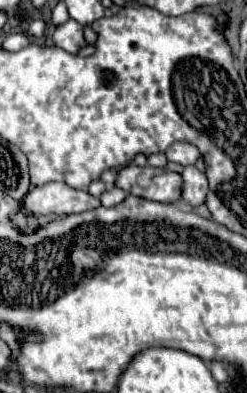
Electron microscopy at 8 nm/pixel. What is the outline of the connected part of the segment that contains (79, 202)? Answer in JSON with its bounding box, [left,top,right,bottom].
[23,181,101,217]

